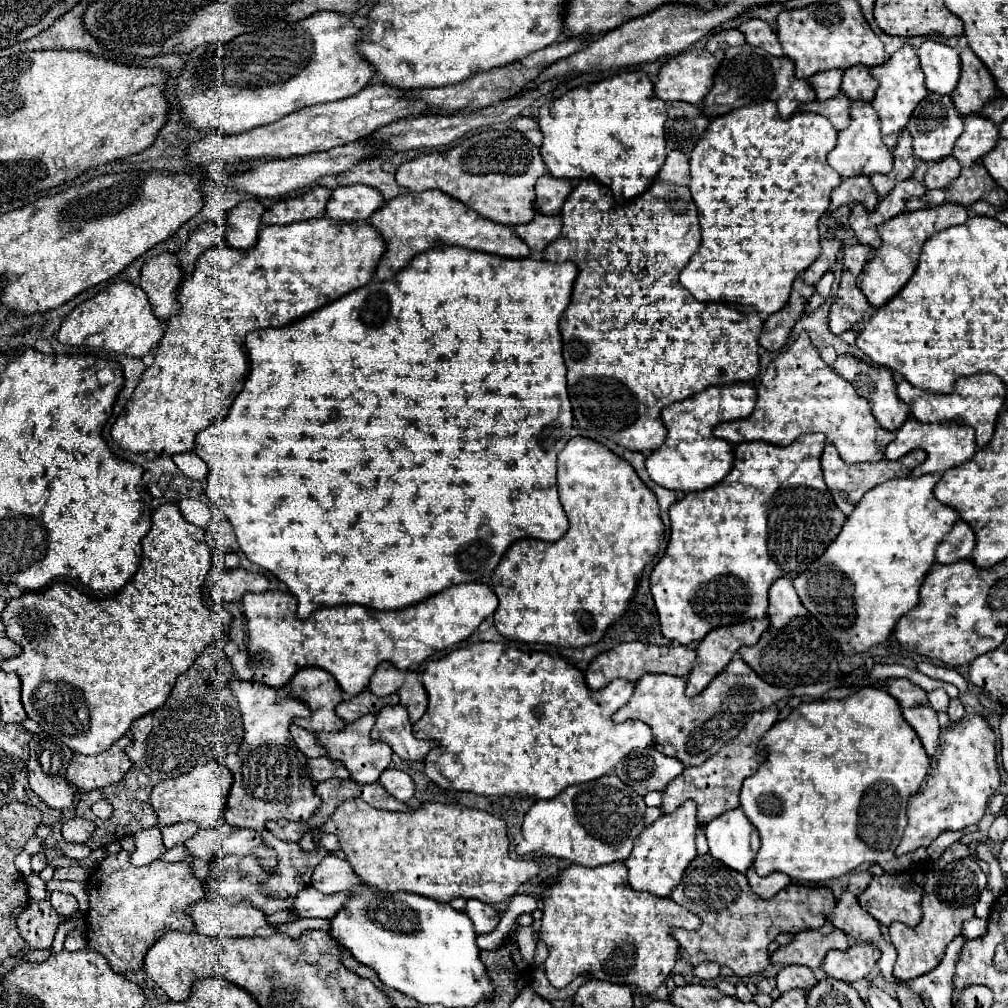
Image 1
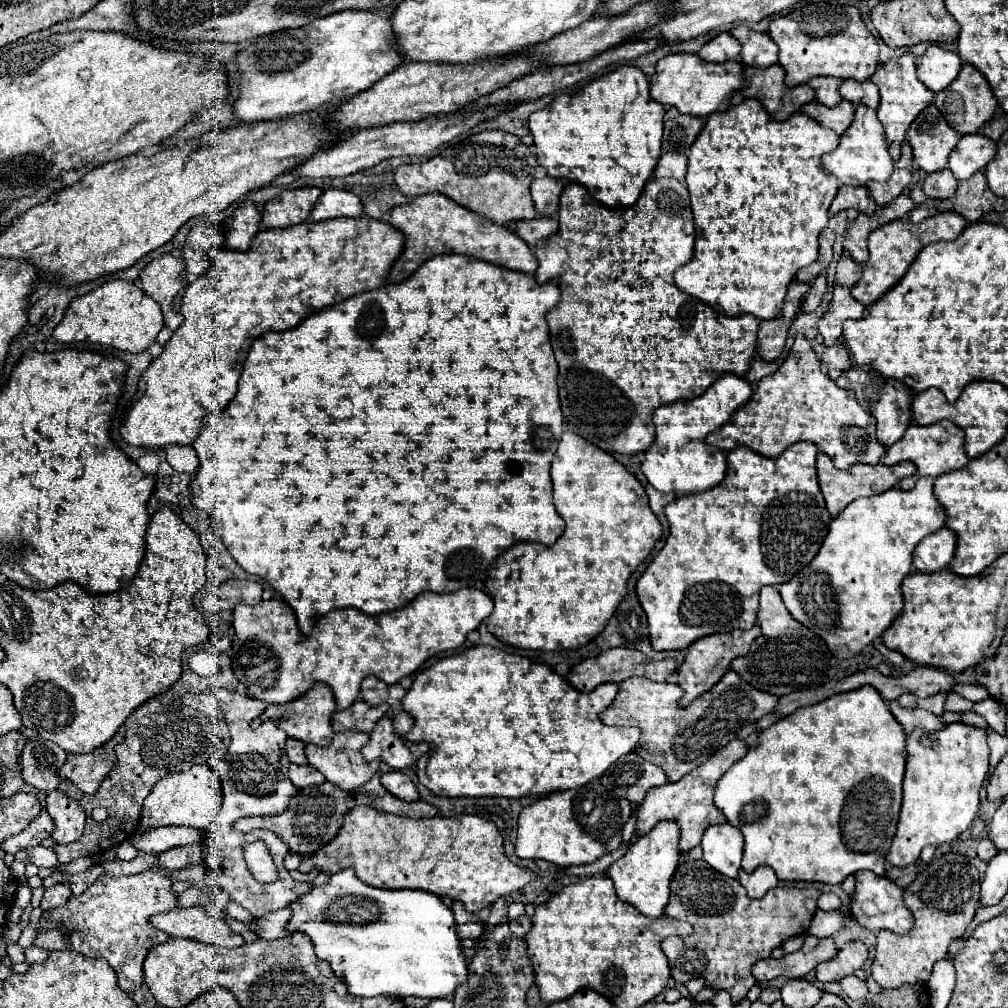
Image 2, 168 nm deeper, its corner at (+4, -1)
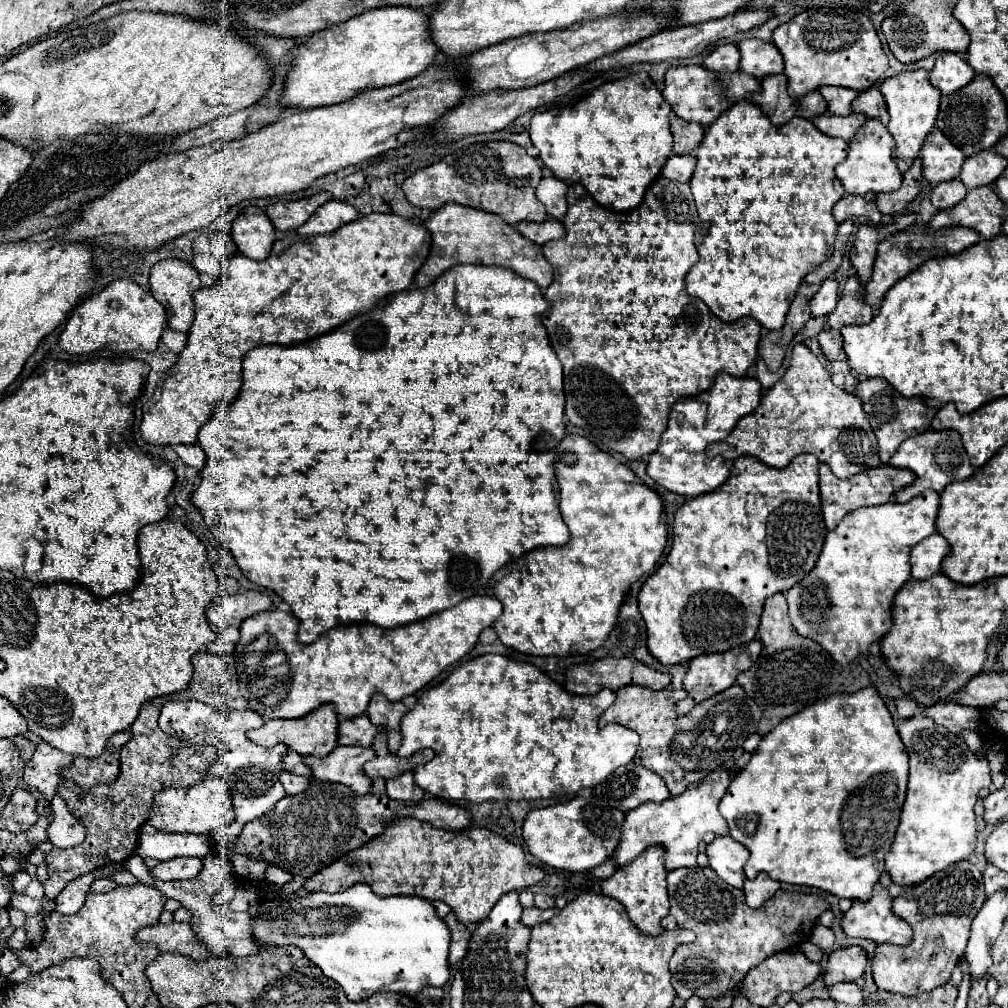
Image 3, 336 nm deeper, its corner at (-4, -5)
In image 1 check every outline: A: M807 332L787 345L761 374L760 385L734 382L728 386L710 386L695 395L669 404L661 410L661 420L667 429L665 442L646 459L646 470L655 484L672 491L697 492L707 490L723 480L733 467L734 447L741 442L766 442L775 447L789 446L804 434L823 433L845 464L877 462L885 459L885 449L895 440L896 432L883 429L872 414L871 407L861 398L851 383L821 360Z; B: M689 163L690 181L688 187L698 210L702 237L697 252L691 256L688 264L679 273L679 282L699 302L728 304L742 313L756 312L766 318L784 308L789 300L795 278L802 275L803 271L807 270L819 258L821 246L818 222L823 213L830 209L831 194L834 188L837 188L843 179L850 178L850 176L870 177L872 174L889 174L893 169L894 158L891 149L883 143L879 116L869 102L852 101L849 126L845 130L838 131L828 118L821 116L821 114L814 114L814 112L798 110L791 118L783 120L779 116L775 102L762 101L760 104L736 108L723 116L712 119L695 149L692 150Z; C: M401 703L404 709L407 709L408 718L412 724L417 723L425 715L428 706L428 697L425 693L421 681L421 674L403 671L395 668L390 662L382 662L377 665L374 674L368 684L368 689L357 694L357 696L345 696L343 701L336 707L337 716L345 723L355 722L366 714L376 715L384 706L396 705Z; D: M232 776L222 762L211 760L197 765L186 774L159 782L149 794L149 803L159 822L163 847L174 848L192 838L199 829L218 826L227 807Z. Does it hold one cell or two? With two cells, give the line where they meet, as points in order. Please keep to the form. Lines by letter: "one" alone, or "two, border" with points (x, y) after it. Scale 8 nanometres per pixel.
A: two, border (757, 386), (750, 414), (724, 421), (712, 431), (717, 438), (734, 446)
B: two, border (838, 131), (836, 144), (826, 155), (826, 161), (844, 178)
C: two, border (367, 689), (379, 696), (395, 694), (400, 702)
D: two, border (160, 827), (182, 821), (192, 821), (199, 828)

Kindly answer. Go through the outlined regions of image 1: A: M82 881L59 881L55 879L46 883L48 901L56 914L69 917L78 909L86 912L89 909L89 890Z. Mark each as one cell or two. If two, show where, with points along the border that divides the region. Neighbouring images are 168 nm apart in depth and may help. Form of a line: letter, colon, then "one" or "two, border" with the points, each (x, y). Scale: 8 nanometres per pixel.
A: two, border (49, 896), (55, 889), (71, 893), (75, 897), (79, 908)

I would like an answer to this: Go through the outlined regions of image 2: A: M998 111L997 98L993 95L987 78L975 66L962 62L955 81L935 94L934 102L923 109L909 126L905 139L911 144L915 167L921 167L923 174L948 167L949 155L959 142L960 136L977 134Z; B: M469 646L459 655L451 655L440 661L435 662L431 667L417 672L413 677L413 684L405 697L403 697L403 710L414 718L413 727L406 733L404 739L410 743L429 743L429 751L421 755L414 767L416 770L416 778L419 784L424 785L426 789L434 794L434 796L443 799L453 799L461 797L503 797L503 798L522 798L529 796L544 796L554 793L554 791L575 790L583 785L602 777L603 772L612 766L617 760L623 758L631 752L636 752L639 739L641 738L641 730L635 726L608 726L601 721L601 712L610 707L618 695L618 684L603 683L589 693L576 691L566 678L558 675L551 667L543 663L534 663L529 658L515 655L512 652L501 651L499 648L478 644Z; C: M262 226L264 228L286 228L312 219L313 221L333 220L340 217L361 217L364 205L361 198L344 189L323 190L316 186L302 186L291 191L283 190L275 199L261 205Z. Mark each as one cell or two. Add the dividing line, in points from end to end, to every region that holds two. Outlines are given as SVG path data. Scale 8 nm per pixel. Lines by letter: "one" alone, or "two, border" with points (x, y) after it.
A: two, border (934, 102), (933, 104), (948, 124), (960, 135)
B: one
C: two, border (323, 190), (312, 206), (309, 215), (311, 218)

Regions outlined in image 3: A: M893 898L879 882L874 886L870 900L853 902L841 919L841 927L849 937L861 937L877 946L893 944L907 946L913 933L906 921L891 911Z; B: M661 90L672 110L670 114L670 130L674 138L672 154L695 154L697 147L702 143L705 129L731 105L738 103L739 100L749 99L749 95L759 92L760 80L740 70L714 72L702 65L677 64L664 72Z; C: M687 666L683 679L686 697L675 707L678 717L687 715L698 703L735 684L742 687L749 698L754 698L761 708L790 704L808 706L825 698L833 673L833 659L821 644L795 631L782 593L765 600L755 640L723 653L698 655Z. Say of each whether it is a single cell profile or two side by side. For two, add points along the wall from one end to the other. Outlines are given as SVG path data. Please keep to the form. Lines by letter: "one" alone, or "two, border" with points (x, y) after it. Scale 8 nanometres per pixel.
A: one
B: two, border (672, 111), (685, 120), (697, 122), (704, 129)
C: two, border (757, 637), (761, 644), (761, 650), (751, 666), (743, 670), (736, 677), (736, 683)

